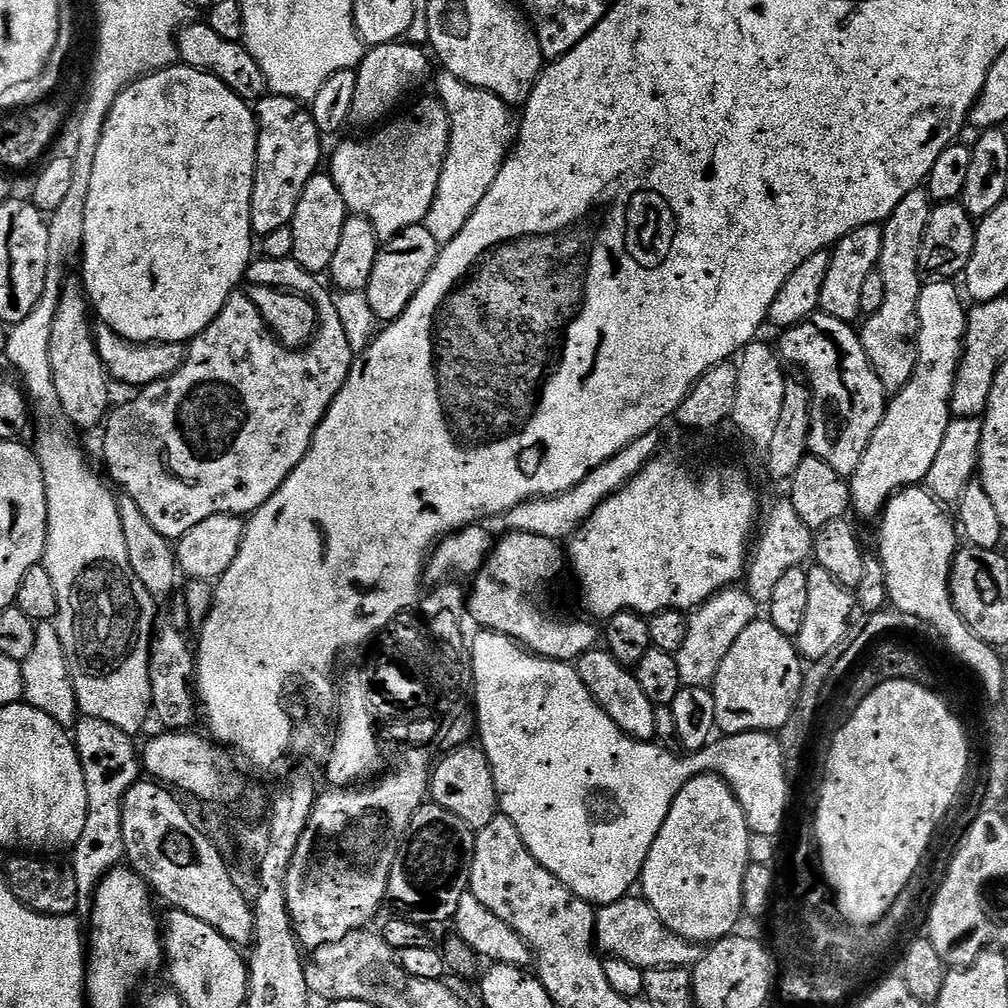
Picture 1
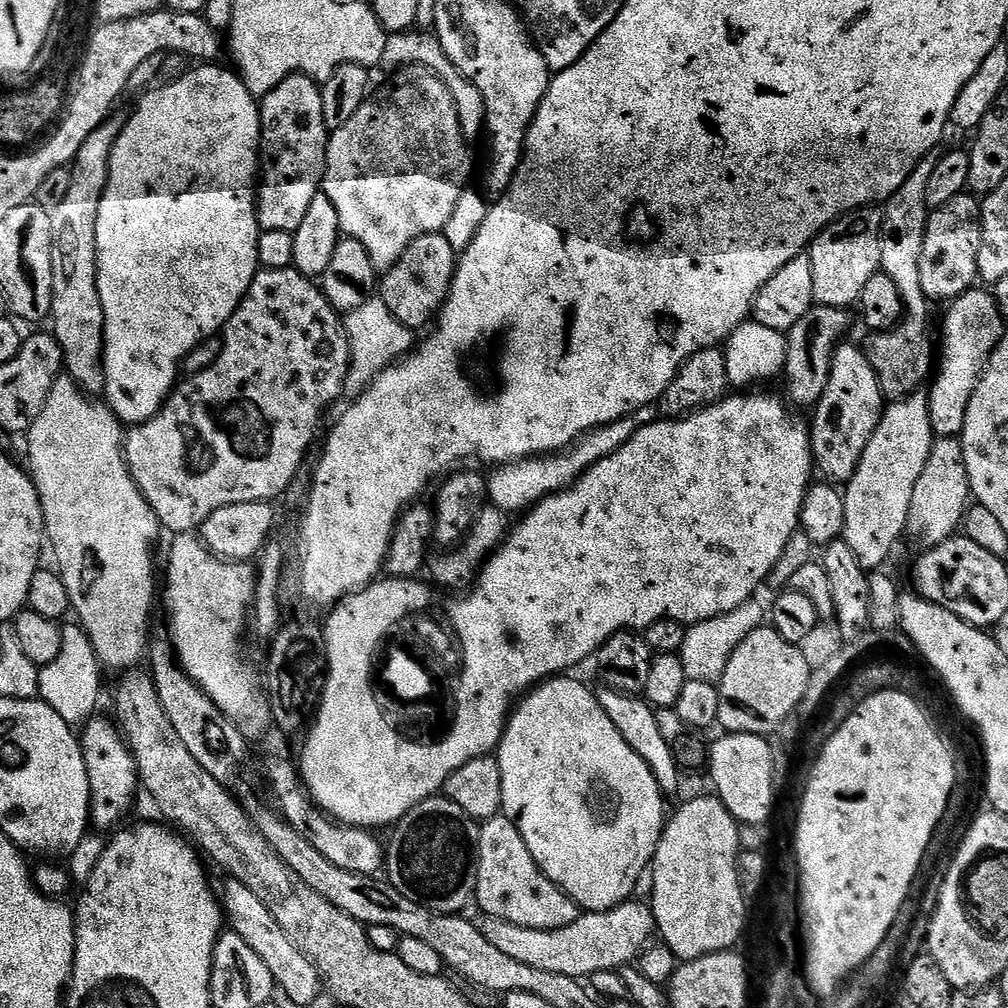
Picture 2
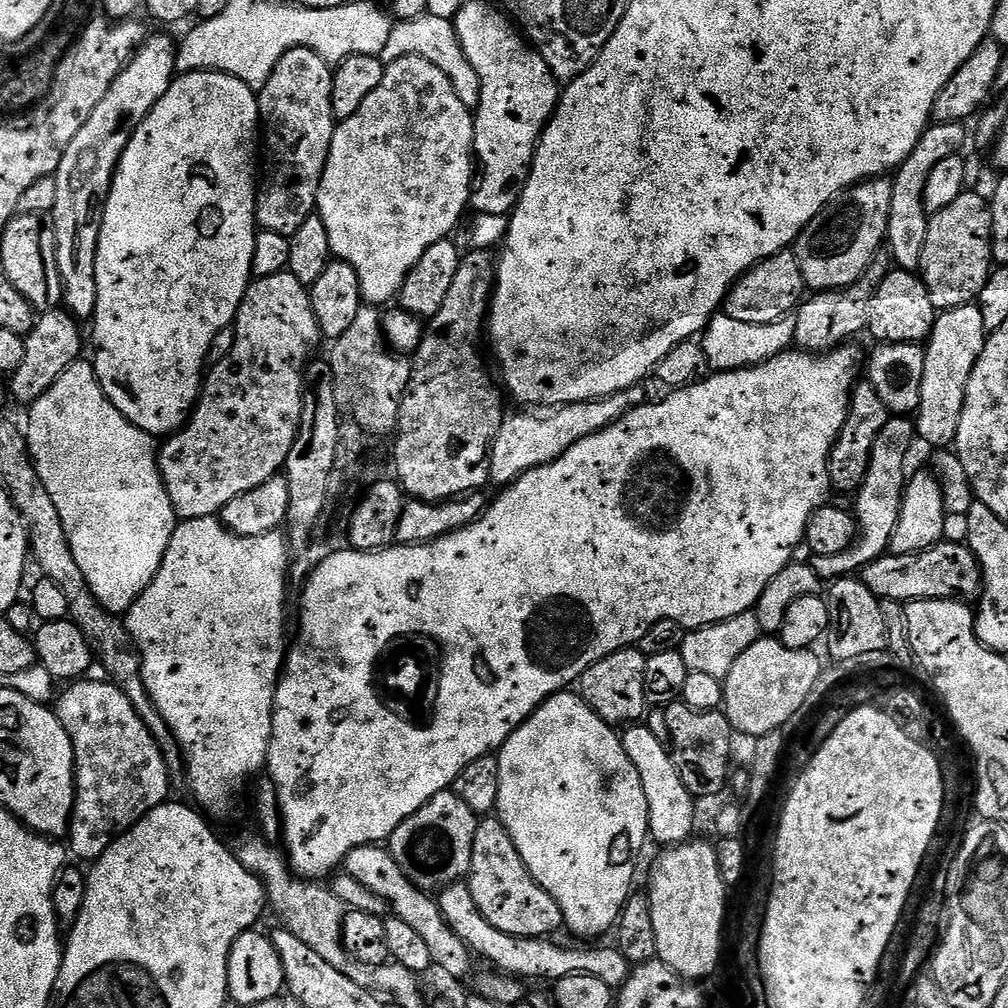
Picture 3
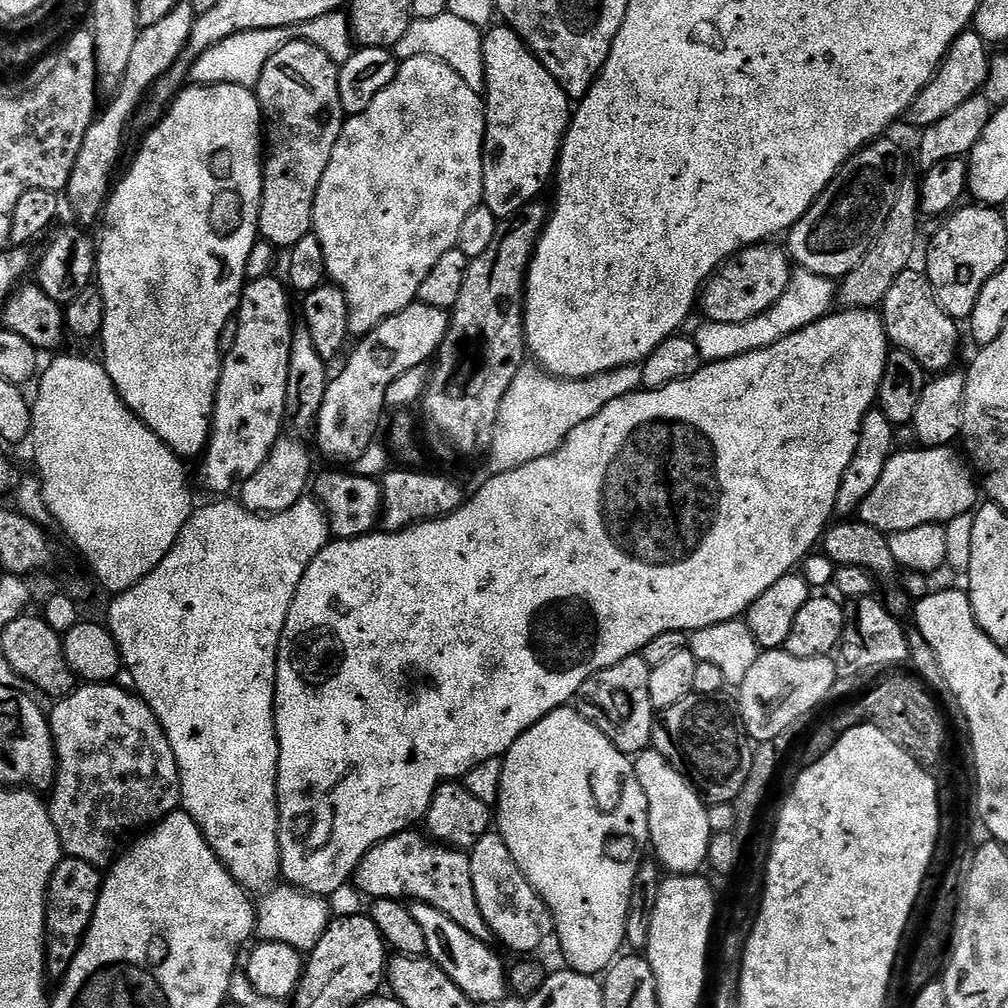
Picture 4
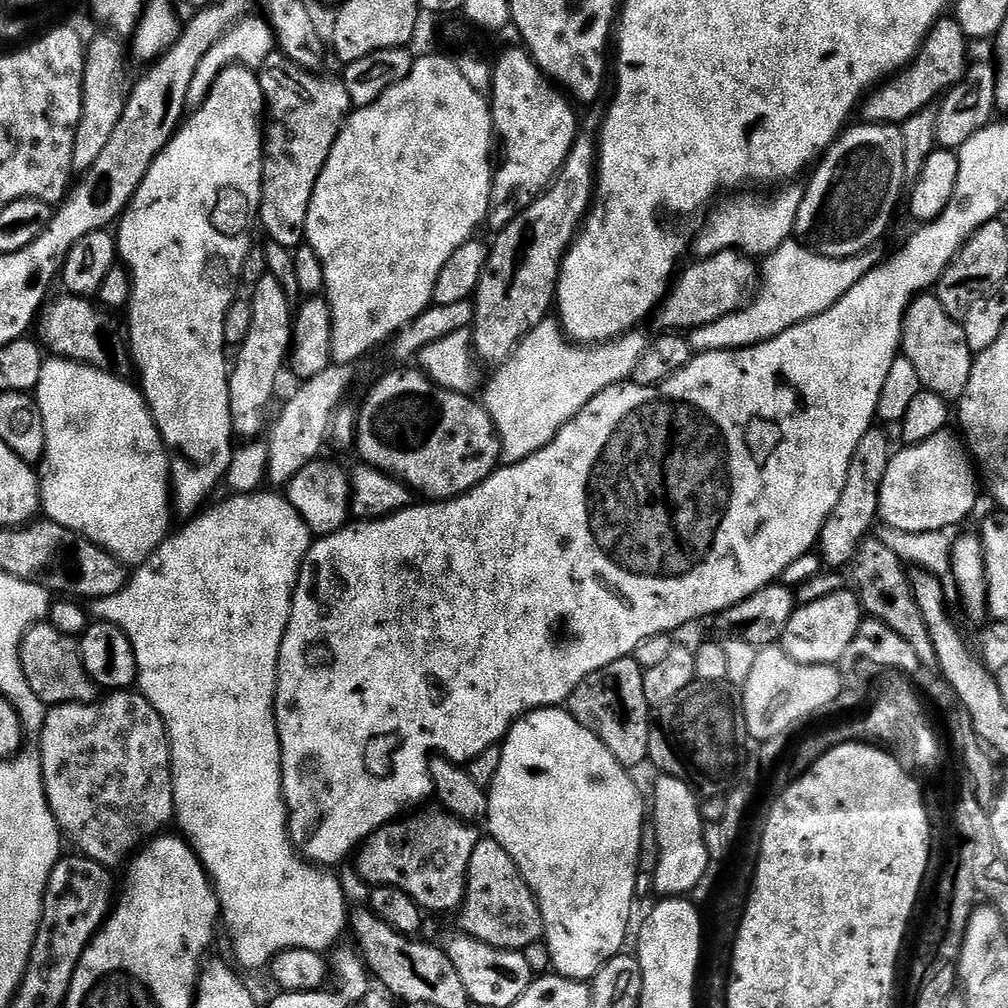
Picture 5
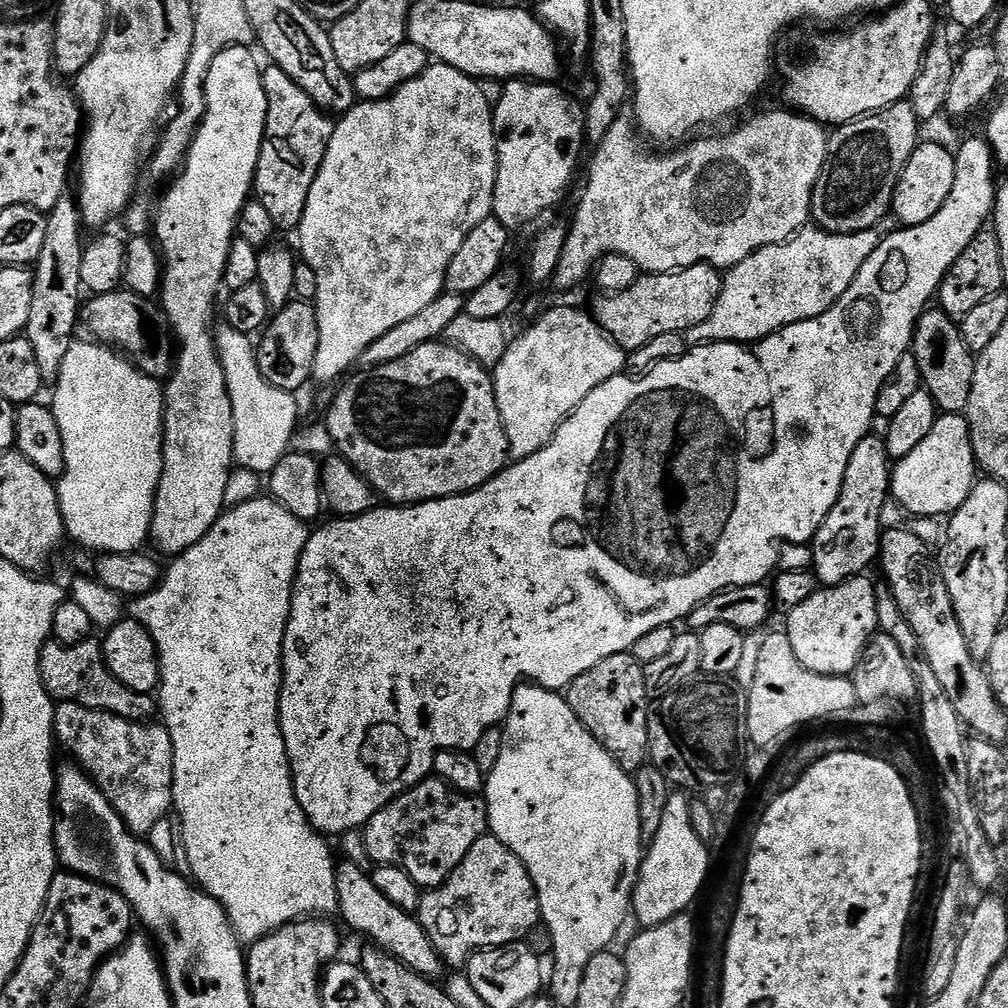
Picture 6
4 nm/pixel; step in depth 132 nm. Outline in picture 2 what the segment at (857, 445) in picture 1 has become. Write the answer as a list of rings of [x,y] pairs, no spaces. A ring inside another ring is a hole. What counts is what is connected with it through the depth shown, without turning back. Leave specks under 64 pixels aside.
[[[841,343],[832,356],[830,382],[826,394],[822,394],[814,409],[816,422],[810,426],[815,467],[819,475],[820,472],[824,475],[821,477],[825,481],[836,486],[847,485],[854,478],[862,454],[866,454],[866,446],[870,446],[870,438],[874,438],[874,430],[878,430],[884,418],[886,407],[886,397],[867,355],[848,343]]]

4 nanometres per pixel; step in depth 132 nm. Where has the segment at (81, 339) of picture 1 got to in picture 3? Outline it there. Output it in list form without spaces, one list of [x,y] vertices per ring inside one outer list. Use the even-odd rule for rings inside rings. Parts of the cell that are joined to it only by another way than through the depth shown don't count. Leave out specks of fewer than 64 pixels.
[[[149,35],[132,54],[118,78],[106,90],[106,98],[98,102],[90,122],[74,134],[74,142],[66,146],[62,162],[55,174],[54,206],[51,218],[56,231],[58,274],[64,287],[63,307],[77,320],[88,322],[96,315],[98,282],[94,262],[98,254],[98,234],[104,217],[104,207],[112,189],[112,179],[120,165],[122,154],[136,127],[150,114],[150,110],[172,85],[176,70],[178,44],[168,36]]]

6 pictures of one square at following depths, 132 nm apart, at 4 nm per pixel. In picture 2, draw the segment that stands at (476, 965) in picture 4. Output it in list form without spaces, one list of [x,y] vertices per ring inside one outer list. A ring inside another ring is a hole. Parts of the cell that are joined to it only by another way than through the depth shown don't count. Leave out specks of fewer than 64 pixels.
[[[276,760],[266,772],[266,784],[272,787],[276,795],[275,803],[281,816],[287,820],[290,827],[310,842],[318,854],[326,857],[326,862],[334,862],[342,870],[350,870],[350,874],[362,874],[363,876],[375,877],[376,872],[386,864],[386,848],[380,844],[379,835],[373,834],[367,828],[350,828],[347,824],[341,824],[332,819],[327,812],[321,812],[310,799],[301,779],[295,763],[288,760]],[[280,803],[280,804],[279,804]]]

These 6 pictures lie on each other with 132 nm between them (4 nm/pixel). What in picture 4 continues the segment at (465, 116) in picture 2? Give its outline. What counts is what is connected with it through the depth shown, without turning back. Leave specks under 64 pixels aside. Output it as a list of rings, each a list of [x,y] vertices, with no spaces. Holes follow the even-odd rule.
[[[450,11],[438,14],[438,18],[413,19],[406,34],[402,34],[402,42],[396,44],[394,51],[397,61],[400,62],[419,56],[433,56],[446,66],[450,66],[454,74],[460,75],[466,81],[466,86],[470,86],[470,90],[484,92],[486,86],[484,32]]]

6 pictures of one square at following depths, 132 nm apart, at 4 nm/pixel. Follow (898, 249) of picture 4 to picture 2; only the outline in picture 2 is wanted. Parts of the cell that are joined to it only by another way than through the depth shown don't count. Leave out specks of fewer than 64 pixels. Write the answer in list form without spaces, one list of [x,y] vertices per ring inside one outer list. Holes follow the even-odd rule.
[[[813,306],[806,314],[806,318],[802,318],[802,322],[798,322],[798,326],[794,326],[787,332],[788,353],[782,376],[783,379],[788,379],[789,397],[787,396],[787,399],[797,409],[815,409],[822,394],[826,394],[826,386],[830,382],[832,373],[832,356],[835,355],[841,341],[847,337],[844,335],[847,334],[848,327],[852,324],[848,315],[849,313],[842,308]]]

